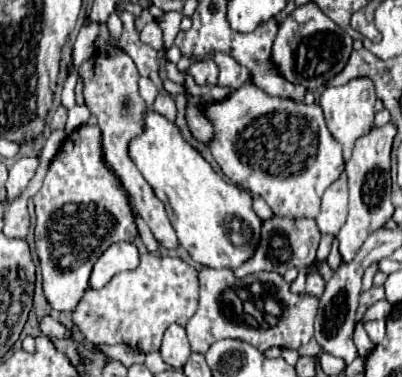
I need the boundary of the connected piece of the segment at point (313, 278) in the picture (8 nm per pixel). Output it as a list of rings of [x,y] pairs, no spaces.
[[[312,271],[312,273],[308,275],[308,279],[306,279],[306,287],[304,287],[302,295],[320,297],[320,295],[324,293],[324,287],[326,287],[326,283],[324,283],[324,279],[320,277],[320,273],[318,273],[318,271]]]

